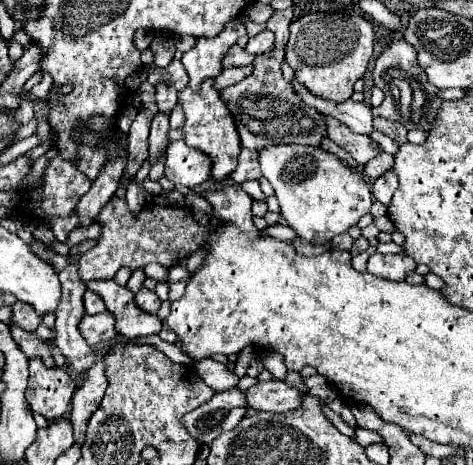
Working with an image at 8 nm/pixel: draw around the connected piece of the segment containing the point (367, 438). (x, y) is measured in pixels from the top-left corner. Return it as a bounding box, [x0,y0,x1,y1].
[353,427,384,447]

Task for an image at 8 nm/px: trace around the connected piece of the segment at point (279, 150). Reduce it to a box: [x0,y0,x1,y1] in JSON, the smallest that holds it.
[258,146,372,244]

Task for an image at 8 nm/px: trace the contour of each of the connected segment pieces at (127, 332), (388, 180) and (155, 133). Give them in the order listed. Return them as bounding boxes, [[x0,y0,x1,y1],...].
[[86,280,162,338],[372,170,398,206],[150,114,170,164]]

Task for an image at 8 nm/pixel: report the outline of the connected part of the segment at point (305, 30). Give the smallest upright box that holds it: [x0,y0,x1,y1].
[286,12,374,102]

